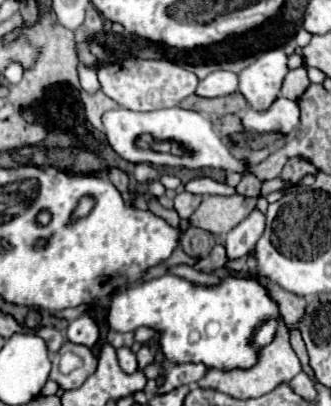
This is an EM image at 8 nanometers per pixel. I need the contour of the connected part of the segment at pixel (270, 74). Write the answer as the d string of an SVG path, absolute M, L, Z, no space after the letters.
M281 48L267 50L239 74L239 92L251 108L265 110L279 96L287 72L287 54Z

